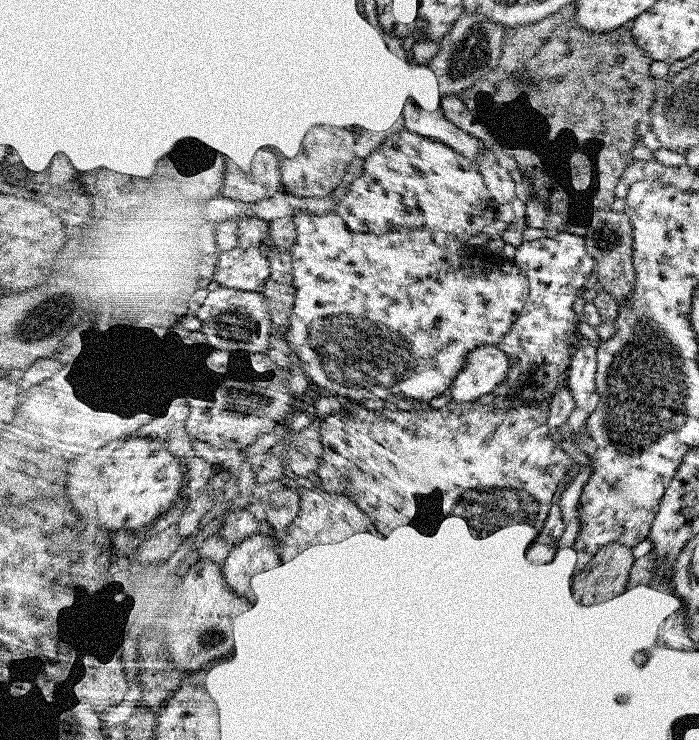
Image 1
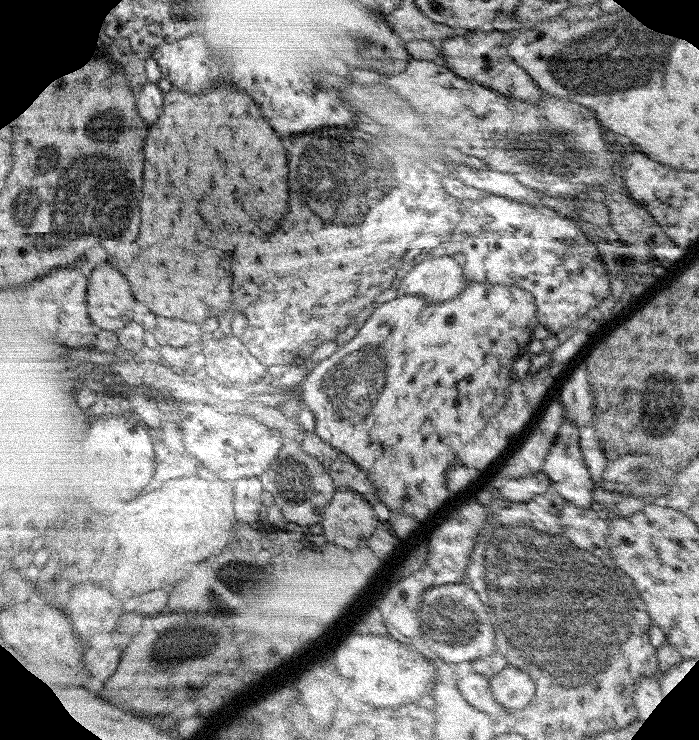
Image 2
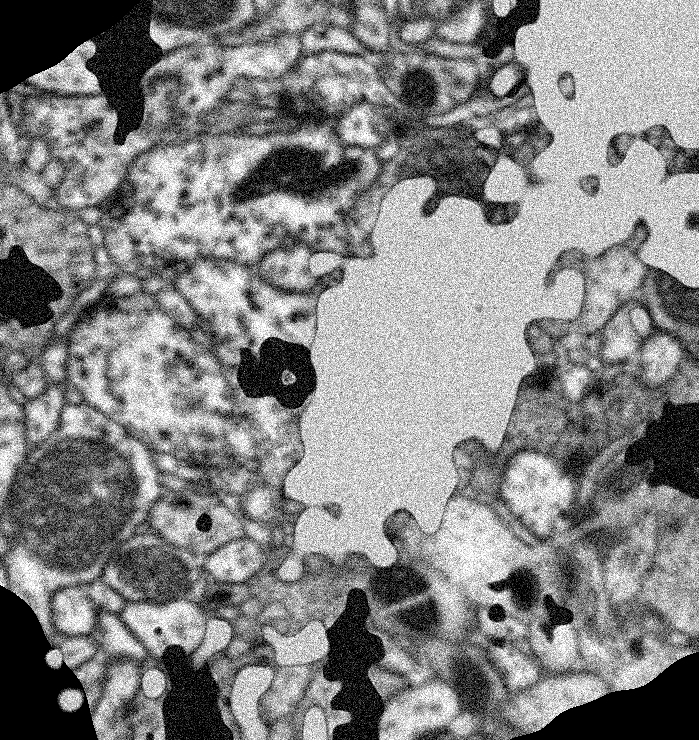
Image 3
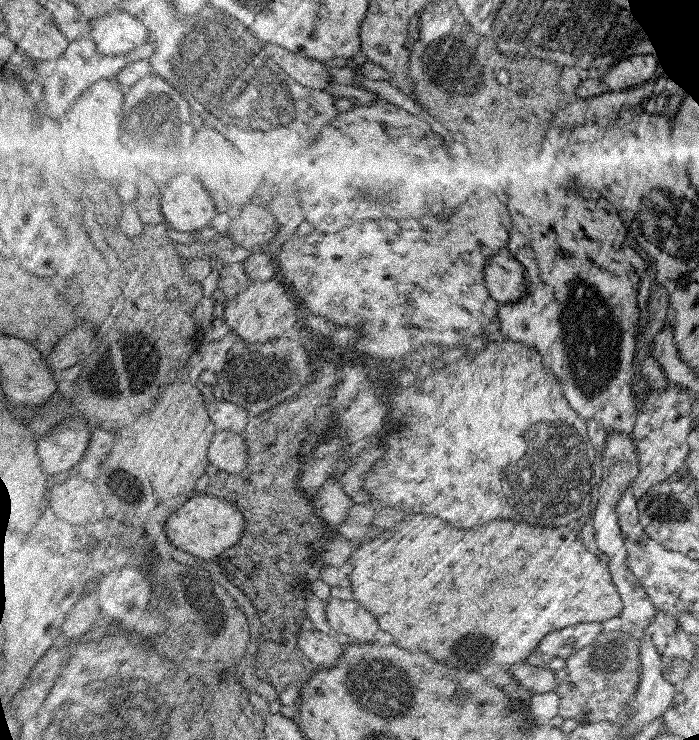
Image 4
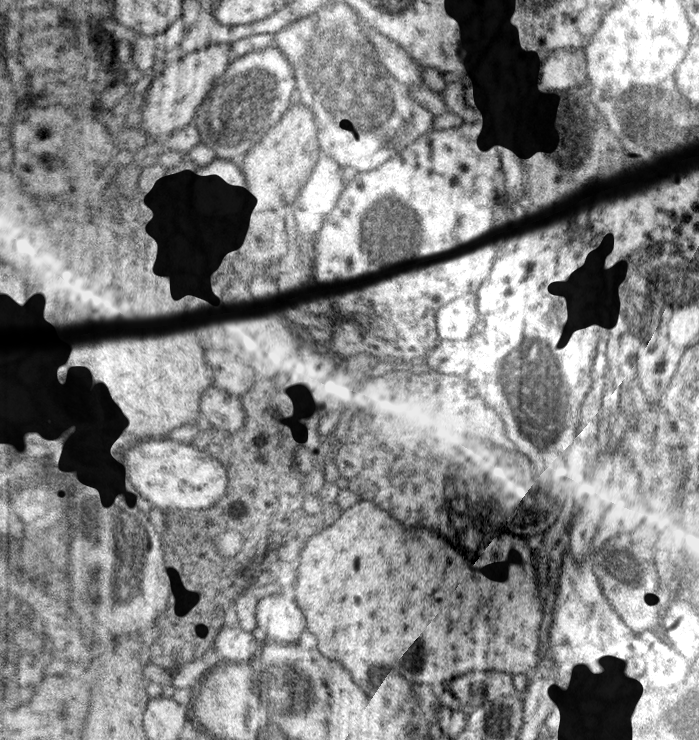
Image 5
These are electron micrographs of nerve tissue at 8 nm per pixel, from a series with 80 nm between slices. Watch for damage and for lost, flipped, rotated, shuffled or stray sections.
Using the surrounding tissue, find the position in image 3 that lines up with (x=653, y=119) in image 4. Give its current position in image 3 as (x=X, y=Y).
(x=24, y=100)

